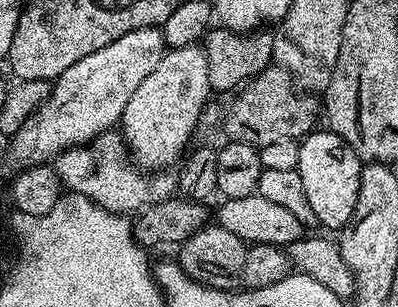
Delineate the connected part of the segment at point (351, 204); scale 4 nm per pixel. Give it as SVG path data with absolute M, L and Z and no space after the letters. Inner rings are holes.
M312 131L299 141L299 174L309 198L309 207L324 230L341 231L351 221L357 207L357 195L361 187L361 171L364 162L341 139L330 131ZM327 228L327 229L326 229Z

